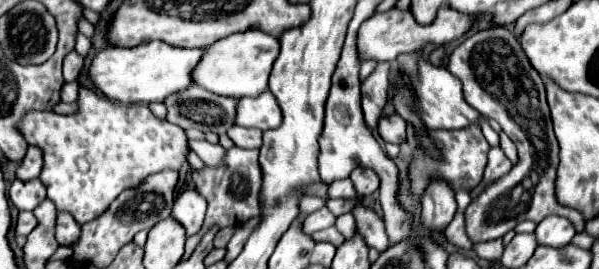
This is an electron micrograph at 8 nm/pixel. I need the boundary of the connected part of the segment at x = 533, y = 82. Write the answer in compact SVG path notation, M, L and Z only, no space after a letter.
M503 26L479 30L449 54L447 70L461 80L467 104L471 104L483 116L497 120L503 132L515 142L519 152L519 162L511 168L511 172L495 184L491 184L477 200L473 200L467 206L465 228L471 242L477 244L503 238L523 220L539 224L543 218L551 214L571 220L571 224L575 224L575 230L583 232L583 216L577 210L561 206L555 200L555 172L559 164L559 146L549 118L543 80L531 68L527 56L519 46L517 36Z

